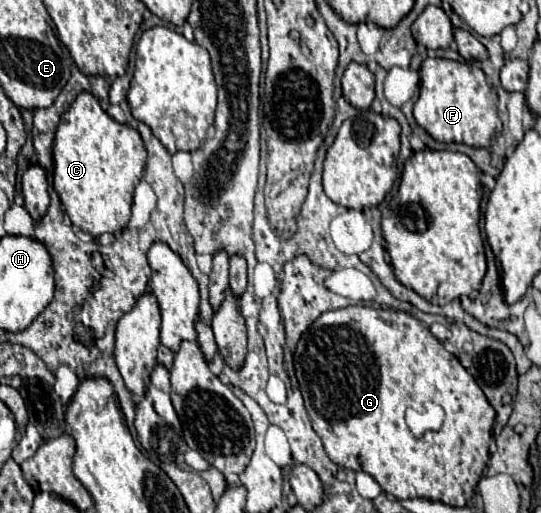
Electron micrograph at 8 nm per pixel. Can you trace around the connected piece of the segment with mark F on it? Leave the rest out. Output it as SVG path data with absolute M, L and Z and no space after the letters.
M428 57L420 67L420 95L414 103L414 119L436 141L456 141L472 147L488 147L498 133L498 109L494 91L484 71L470 63Z

